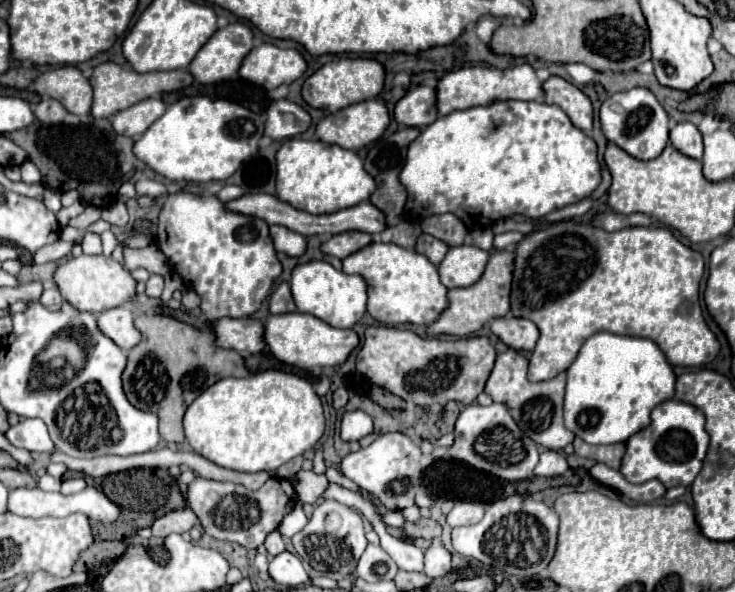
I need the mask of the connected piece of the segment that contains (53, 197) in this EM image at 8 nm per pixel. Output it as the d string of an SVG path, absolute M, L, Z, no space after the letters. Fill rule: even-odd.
M50 188L44 190L42 202L44 202L46 208L50 208L50 212L54 212L54 214L58 214L60 208L62 208L62 204L60 204L60 192L54 192L54 190L50 190Z

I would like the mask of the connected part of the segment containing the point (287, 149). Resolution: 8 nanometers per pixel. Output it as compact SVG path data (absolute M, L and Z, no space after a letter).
M290 138L276 152L276 193L298 210L310 214L330 214L368 200L376 188L374 178L364 170L360 156L340 146L324 146L322 142Z

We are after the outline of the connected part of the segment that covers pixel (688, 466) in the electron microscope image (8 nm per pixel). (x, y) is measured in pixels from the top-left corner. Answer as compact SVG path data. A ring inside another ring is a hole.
M672 398L656 406L652 410L652 424L634 434L626 442L626 454L620 472L632 484L642 484L652 478L658 478L666 488L690 486L702 468L706 450L708 450L708 432L704 430L702 412L686 402Z

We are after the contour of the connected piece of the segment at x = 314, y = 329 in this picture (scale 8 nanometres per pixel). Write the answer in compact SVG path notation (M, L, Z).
M300 312L270 316L264 320L264 328L266 328L264 338L266 338L266 344L270 346L272 354L280 362L290 364L290 366L298 366L304 370L344 364L346 358L352 354L352 350L356 350L360 344L360 338L354 330L350 330L350 328L340 330L340 328L334 328L334 326L322 322L316 316L300 314Z

